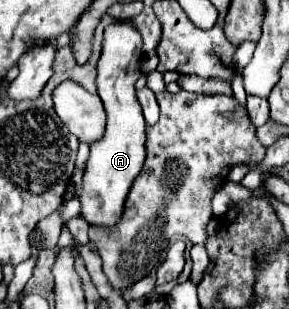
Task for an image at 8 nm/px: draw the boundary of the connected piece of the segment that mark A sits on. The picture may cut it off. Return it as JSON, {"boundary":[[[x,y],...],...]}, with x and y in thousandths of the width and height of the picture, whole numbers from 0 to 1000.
{"boundary":[[[398,74],[370,87],[336,230],[336,301],[370,359],[370,411],[356,450],[315,463],[315,502],[294,534],[273,650],[280,696],[308,728],[391,741],[426,696],[426,657],[453,618],[453,592],[495,547],[509,502],[502,385],[467,314],[467,262],[488,249],[488,113],[467,87],[446,74]]]}

